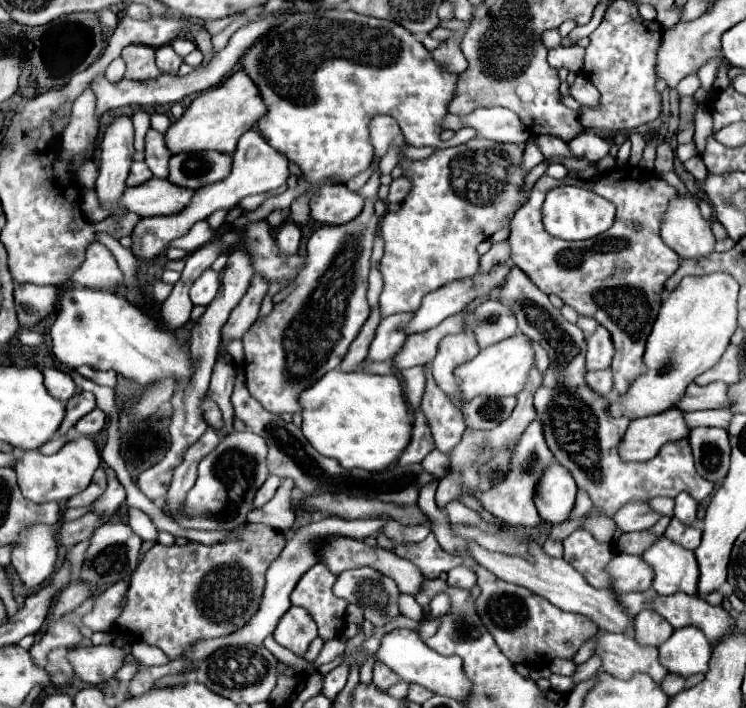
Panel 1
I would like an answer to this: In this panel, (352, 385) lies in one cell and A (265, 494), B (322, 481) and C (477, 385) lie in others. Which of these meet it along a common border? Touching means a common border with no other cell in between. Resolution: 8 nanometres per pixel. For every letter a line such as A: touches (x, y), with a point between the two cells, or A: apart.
A: apart
B: touches (337, 459)
C: apart

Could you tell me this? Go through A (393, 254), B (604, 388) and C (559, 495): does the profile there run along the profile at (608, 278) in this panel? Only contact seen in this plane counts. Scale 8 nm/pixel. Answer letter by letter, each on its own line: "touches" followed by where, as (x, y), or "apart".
A: touches (514, 213)
B: touches (612, 379)
C: apart

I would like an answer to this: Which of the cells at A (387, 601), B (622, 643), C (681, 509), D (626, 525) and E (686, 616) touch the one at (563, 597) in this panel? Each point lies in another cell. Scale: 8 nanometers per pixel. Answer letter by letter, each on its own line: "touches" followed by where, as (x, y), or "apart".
A: apart
B: touches (617, 632)
C: apart
D: apart
E: touches (620, 604)

